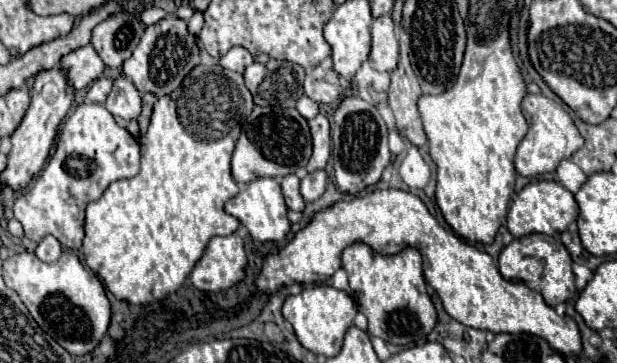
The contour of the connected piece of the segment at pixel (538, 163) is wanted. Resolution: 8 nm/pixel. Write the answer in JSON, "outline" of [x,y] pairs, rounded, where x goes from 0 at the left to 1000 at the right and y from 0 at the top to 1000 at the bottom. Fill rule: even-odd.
{"outline":[[[853,259],[846,275],[846,314],[856,331],[859,353],[849,386],[840,397],[840,419],[833,435],[833,457],[843,485],[872,485],[895,474],[911,441],[924,435],[934,413],[947,402],[947,380],[940,375],[930,331],[904,281],[878,259]]]}

